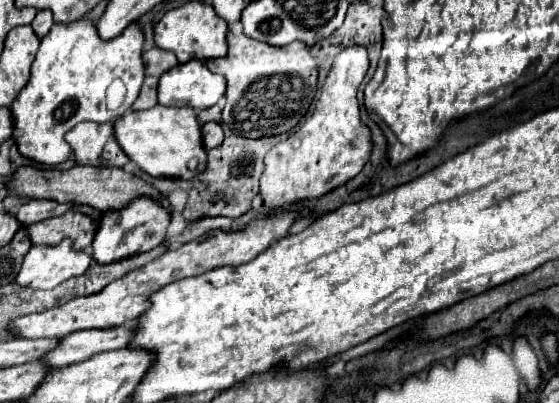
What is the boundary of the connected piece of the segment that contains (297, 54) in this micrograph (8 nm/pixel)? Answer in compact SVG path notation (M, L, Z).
M228 33L228 55L208 59L206 65L212 73L220 73L228 81L222 121L232 133L248 139L292 131L308 113L318 89L318 65L300 41L286 47L270 47L246 35Z

